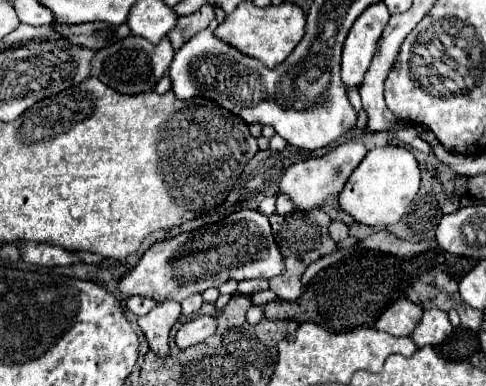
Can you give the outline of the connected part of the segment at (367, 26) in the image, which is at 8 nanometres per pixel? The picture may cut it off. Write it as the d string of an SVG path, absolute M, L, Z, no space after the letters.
M380 1L370 5L352 25L344 49L342 49L342 83L344 87L360 87L372 55L376 55L376 43L388 25L388 7Z

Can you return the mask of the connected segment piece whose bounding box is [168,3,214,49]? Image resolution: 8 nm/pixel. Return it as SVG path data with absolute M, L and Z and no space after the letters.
M210 3L202 5L200 11L192 13L192 15L180 17L176 29L172 29L172 31L168 33L168 39L172 41L174 49L180 49L190 37L194 37L198 31L206 29L212 19L214 19L214 5L210 5Z

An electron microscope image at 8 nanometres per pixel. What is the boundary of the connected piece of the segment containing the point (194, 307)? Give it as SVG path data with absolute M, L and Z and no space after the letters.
M190 295L190 297L184 299L184 303L180 303L180 305L182 305L182 315L190 317L190 315L194 315L194 313L200 309L200 305L202 305L202 295Z

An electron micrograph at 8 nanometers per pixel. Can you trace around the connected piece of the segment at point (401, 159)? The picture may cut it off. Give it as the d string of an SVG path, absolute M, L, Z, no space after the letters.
M396 145L376 147L368 151L362 163L354 169L354 173L350 175L350 179L346 181L344 189L338 195L338 203L348 215L352 215L356 223L370 227L388 227L400 221L406 207L416 197L418 185L420 185L418 161L408 149Z

